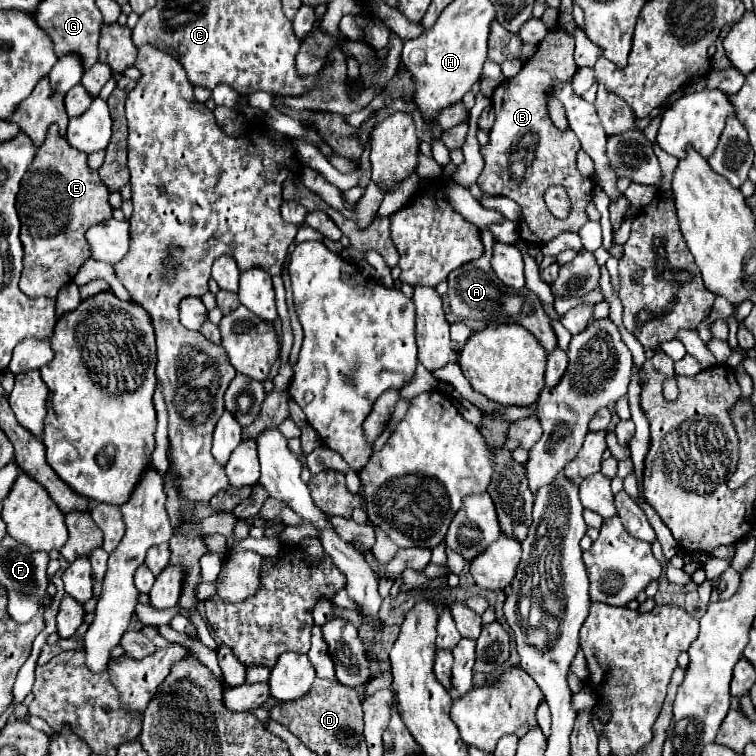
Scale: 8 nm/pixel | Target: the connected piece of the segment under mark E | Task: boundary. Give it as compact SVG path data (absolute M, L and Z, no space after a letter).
M55 124L47 130L45 142L21 180L17 212L21 220L21 242L25 248L19 288L31 298L55 298L61 286L71 282L81 264L91 256L85 240L87 228L113 216L109 190L101 184L97 170L89 168L87 154L69 146L65 136L57 132Z

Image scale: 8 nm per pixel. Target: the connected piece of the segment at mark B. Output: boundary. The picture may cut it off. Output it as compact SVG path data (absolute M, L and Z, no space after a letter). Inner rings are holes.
M561 28L557 30L549 30L549 34L539 42L537 52L525 62L523 70L507 80L503 84L503 102L497 106L497 100L493 100L493 110L495 110L495 124L489 130L489 142L485 146L481 146L481 156L485 160L485 168L477 180L479 188L485 190L487 194L493 196L507 196L511 200L515 200L521 206L522 219L519 222L520 237L529 244L537 244L543 246L545 242L557 238L561 232L577 232L589 218L585 214L585 206L591 202L591 192L593 192L593 182L589 178L583 178L575 166L575 156L581 150L577 136L573 134L573 130L559 130L549 114L547 114L547 96L549 96L549 84L555 80L561 82L571 82L573 74L577 70L577 64L573 62L573 36ZM547 186L563 186L569 194L571 200L571 212L565 220L555 218L549 210L547 204L543 200Z

